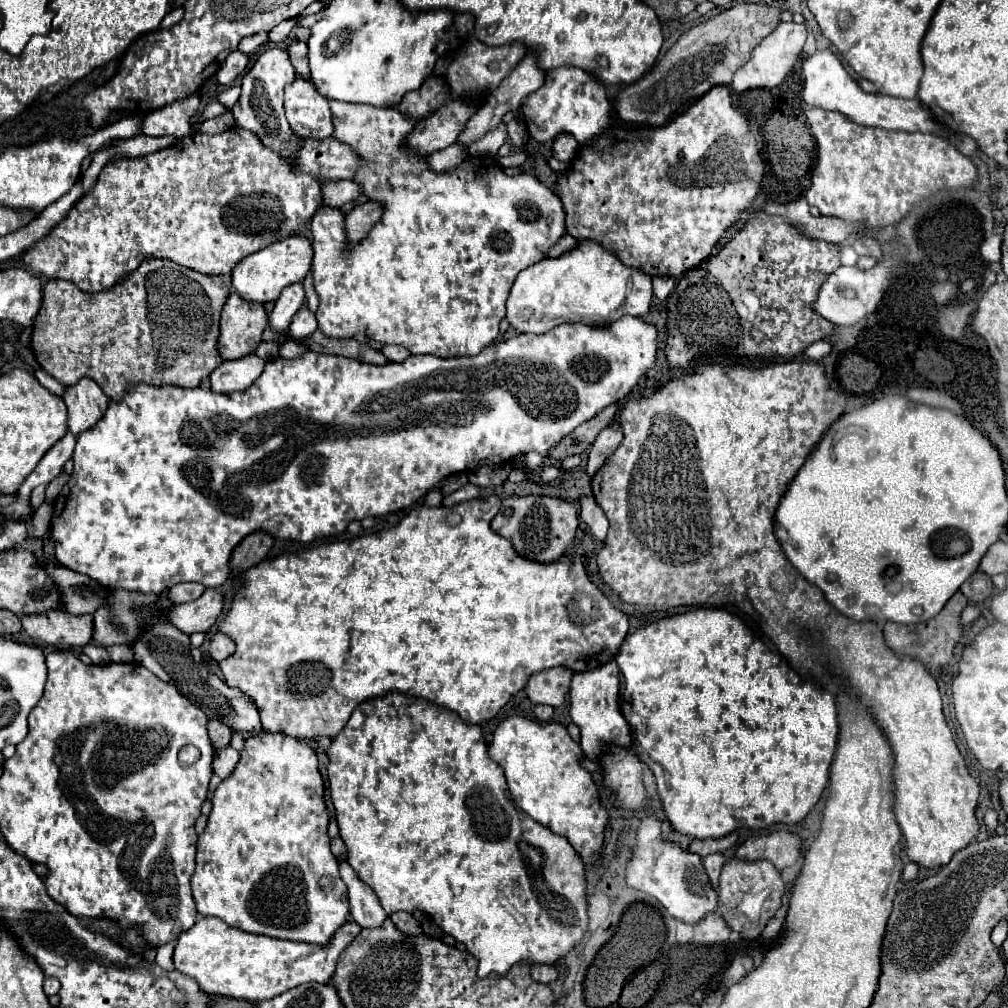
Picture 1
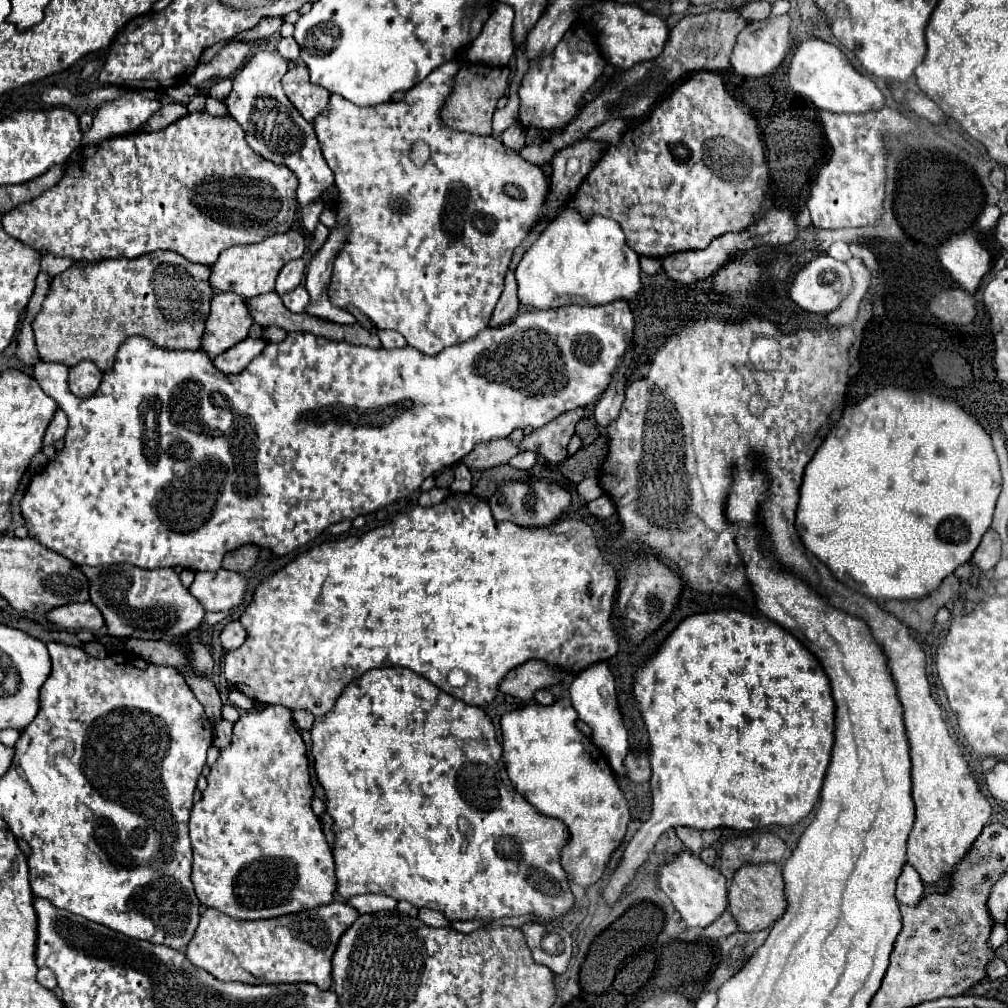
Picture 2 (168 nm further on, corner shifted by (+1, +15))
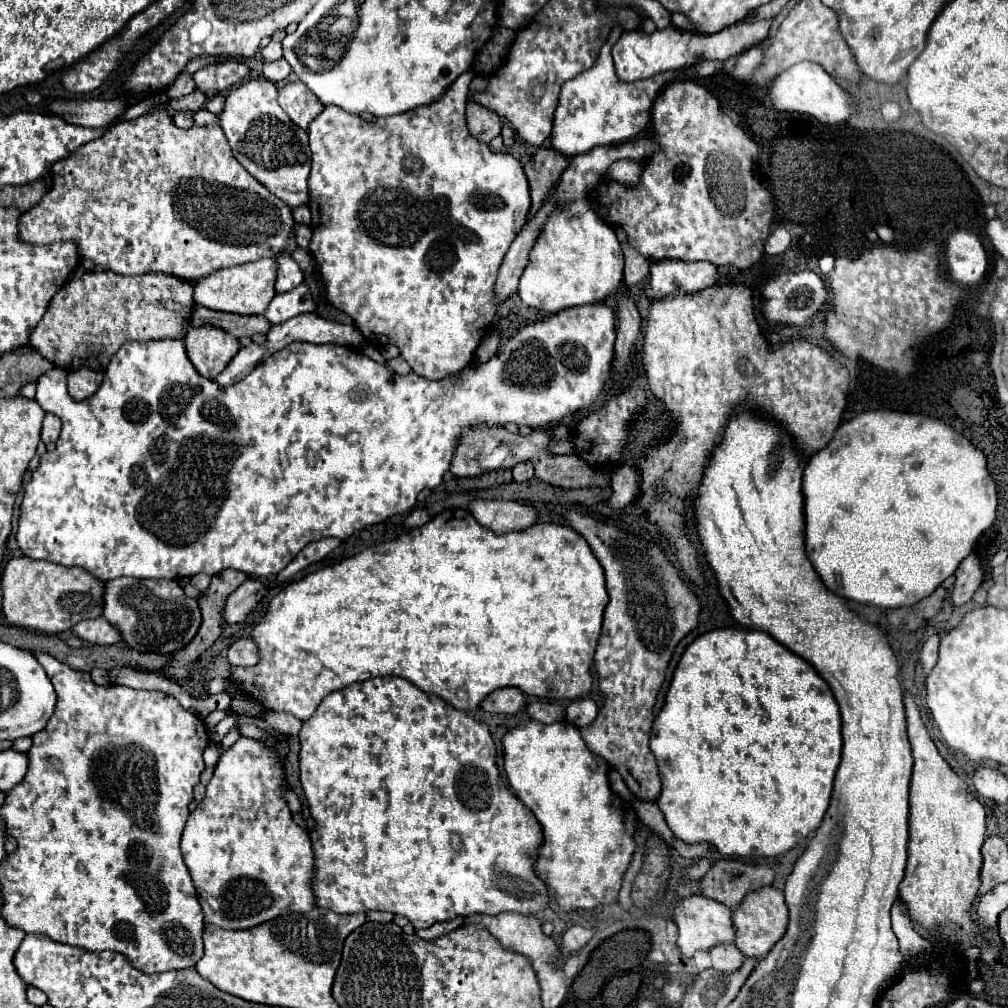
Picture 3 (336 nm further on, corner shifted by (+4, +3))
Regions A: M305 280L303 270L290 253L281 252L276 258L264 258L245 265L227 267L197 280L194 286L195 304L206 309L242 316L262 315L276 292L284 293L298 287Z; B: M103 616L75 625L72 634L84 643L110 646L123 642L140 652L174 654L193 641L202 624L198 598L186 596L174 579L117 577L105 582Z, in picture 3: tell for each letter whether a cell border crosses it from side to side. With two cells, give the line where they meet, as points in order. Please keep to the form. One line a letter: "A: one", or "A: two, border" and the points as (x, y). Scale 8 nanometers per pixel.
A: two, border (275, 258), (274, 289), (276, 291)
B: two, border (103, 616), (117, 629), (123, 641)

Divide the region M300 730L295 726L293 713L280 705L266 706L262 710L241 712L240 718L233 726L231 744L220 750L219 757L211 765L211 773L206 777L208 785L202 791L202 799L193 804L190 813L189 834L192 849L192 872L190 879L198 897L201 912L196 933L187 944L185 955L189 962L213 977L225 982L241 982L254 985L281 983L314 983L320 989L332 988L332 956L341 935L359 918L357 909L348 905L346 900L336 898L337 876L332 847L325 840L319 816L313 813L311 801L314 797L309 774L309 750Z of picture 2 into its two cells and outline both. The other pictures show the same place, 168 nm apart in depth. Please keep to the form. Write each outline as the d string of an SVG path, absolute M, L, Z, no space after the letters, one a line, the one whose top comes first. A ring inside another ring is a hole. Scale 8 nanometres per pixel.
M280 705L266 706L262 710L241 712L240 718L233 726L231 744L226 749L220 750L219 757L211 765L211 773L206 777L208 785L202 791L202 799L193 804L190 813L189 834L192 849L192 872L190 879L198 897L201 909L213 908L230 918L237 920L264 920L274 919L285 915L292 915L304 910L311 910L321 905L332 904L337 895L336 865L332 847L325 840L319 816L313 813L311 801L314 797L311 777L309 774L309 750L305 749L305 741L300 735L300 730L295 726L293 713Z
M336 898L332 904L292 915L264 920L237 920L213 908L204 908L192 941L187 944L185 955L189 962L213 977L225 982L241 982L254 985L281 983L314 983L320 989L332 988L332 956L341 935L359 918L357 909L346 900Z

